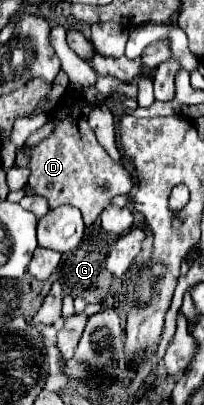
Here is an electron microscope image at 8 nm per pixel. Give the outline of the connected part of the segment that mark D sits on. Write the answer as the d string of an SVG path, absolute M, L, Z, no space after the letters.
M65 93L57 105L49 111L51 119L55 119L55 129L49 137L41 139L33 149L25 145L17 151L17 167L29 167L29 187L33 193L47 199L51 209L61 205L75 205L81 209L85 225L93 225L101 211L109 205L109 201L117 195L125 195L135 187L133 173L115 163L101 143L95 137L95 131L89 127L87 117L95 109L95 101L87 101L83 95Z

